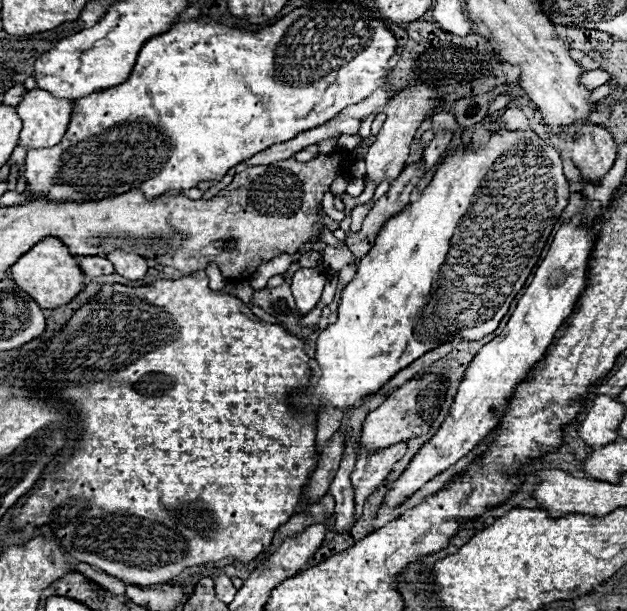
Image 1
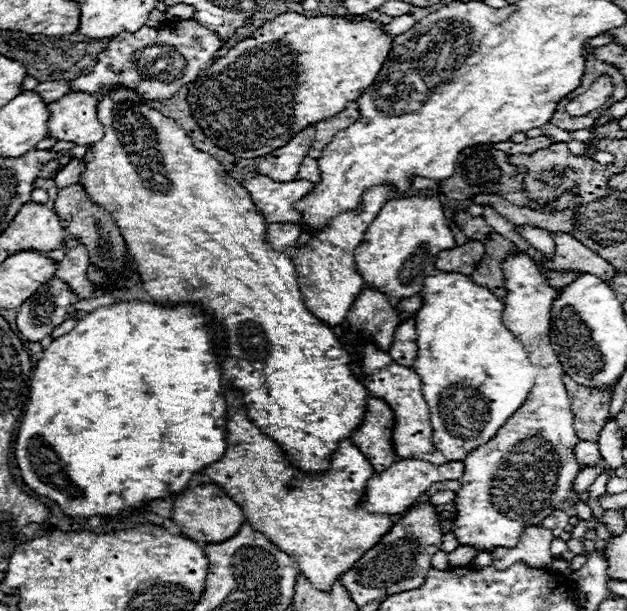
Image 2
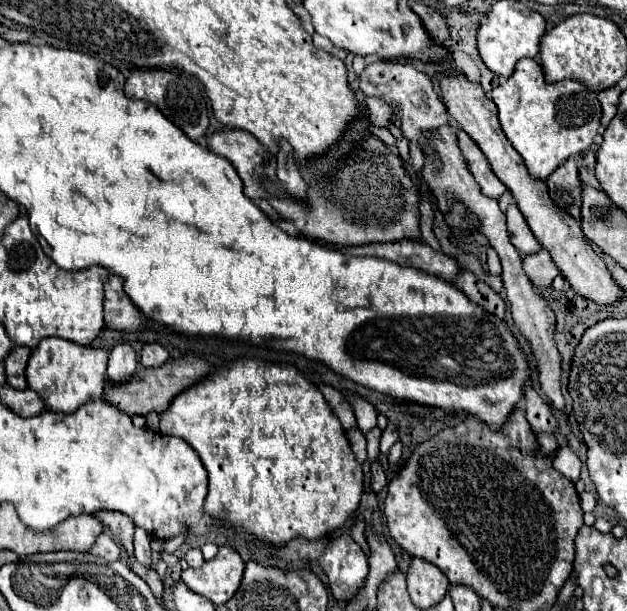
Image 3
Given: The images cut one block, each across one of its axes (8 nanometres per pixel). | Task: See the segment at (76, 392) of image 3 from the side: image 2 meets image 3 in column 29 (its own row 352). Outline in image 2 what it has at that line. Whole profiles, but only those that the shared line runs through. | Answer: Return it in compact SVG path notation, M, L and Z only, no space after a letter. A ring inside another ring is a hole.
M366 344L360 348L360 358L364 360L364 372L368 372L370 378L366 378L366 388L370 396L384 400L392 412L394 412L394 430L392 430L392 444L398 458L412 458L412 460L426 460L432 464L446 464L446 456L436 450L432 444L432 428L430 428L430 416L428 406L422 394L422 382L414 368L404 368L396 364L388 352L380 352L374 348L374 344Z

